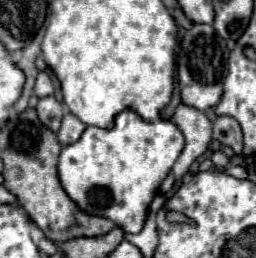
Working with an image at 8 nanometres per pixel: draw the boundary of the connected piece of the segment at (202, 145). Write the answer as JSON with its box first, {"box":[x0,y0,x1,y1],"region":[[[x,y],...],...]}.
{"box":[172,104,212,178],"region":[[[180,104],[176,108],[172,122],[182,130],[184,138],[186,138],[186,146],[172,168],[174,176],[182,178],[190,170],[192,162],[206,152],[206,148],[212,140],[212,122],[206,118],[204,112],[194,110],[186,104]]]}

